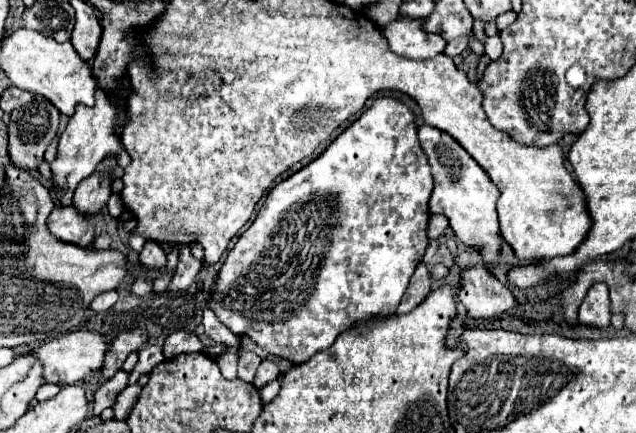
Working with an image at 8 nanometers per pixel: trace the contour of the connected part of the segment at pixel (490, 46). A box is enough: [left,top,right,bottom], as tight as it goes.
[485,33,503,60]

